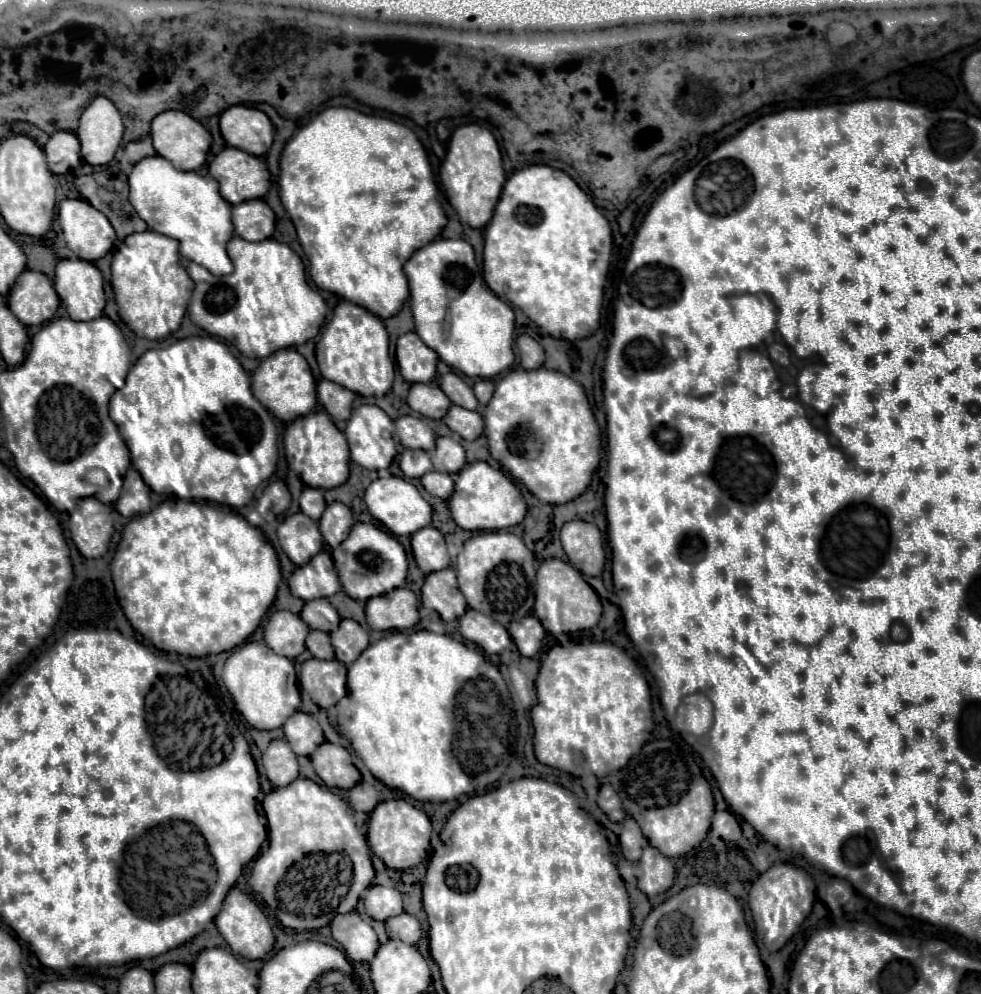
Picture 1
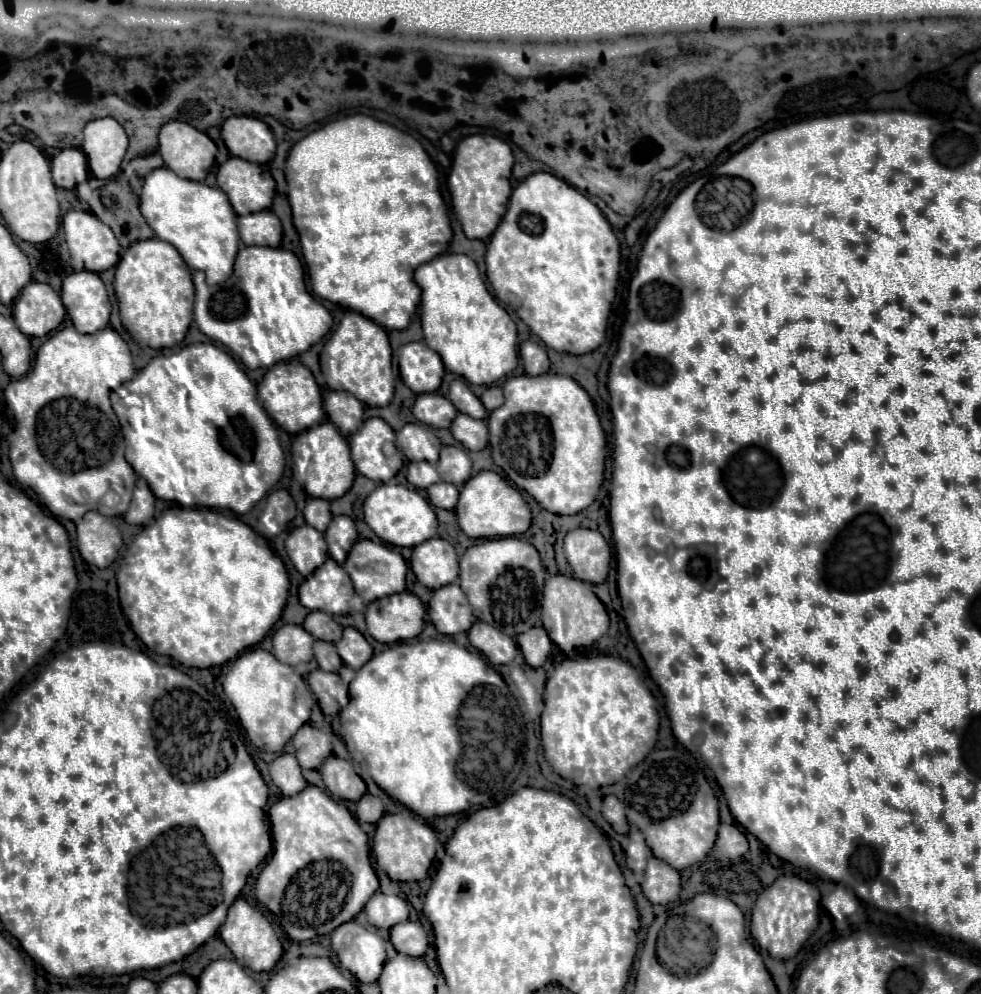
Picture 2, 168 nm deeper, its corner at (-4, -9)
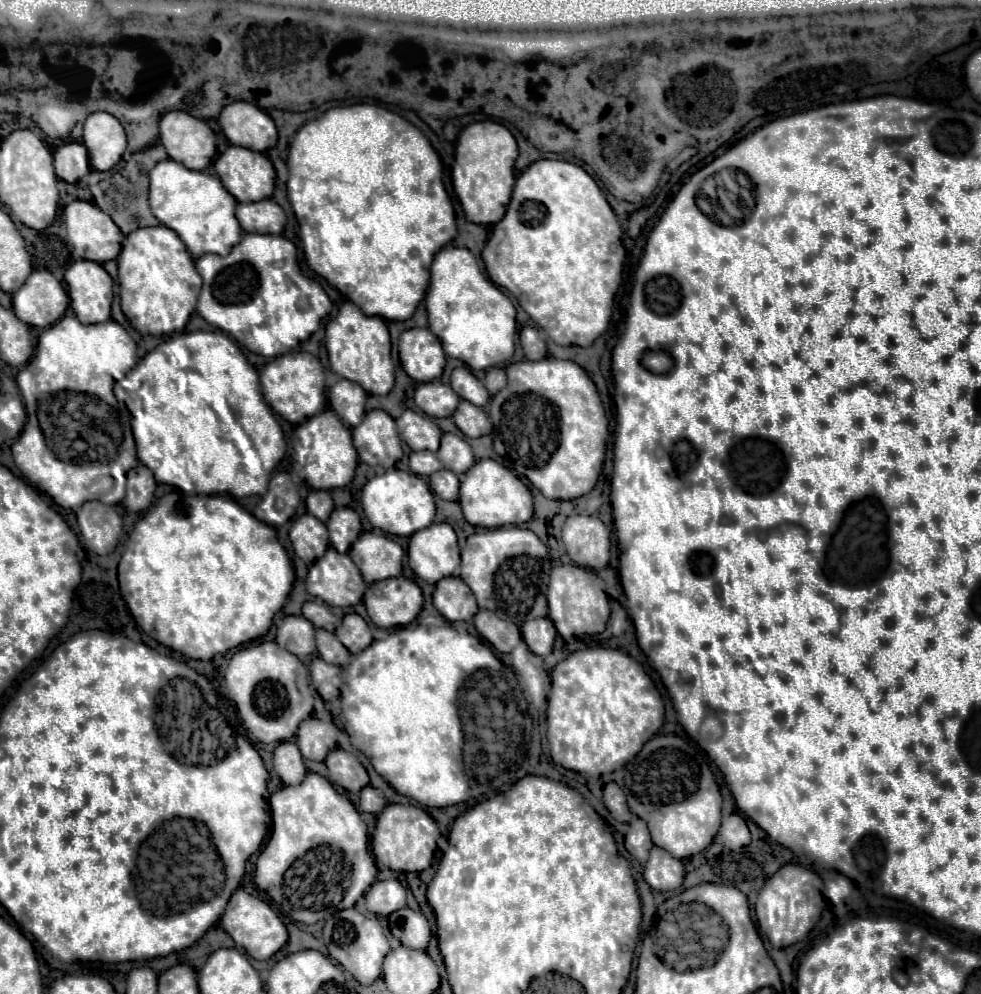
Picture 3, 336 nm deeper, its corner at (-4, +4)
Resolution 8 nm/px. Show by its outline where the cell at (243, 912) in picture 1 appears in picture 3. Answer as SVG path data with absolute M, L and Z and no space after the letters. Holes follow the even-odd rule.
M241 887L231 895L227 909L221 917L221 925L233 937L235 945L245 949L253 959L269 959L287 943L287 929L279 915L265 901L251 897Z

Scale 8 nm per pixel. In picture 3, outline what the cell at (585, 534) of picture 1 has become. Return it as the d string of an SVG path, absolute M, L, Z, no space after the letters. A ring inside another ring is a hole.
M567 517L563 525L563 543L567 555L581 567L603 569L609 563L609 529L597 517Z

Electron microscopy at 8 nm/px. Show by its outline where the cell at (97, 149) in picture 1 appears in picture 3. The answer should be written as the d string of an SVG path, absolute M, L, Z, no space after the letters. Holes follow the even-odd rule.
M105 111L91 113L83 127L83 143L89 151L93 169L109 171L127 147L125 129L117 117Z

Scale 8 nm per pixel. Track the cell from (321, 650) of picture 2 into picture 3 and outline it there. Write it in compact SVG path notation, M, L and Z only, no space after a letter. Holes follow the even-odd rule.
M317 629L317 651L323 661L333 665L347 665L351 657L351 653L341 645L341 641L325 629Z

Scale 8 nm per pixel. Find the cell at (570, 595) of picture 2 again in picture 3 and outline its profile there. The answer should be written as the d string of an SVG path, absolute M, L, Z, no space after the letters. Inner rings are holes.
M577 565L553 567L549 575L547 601L549 601L549 619L555 623L555 629L559 631L561 637L569 639L605 631L605 625L609 621L609 599L601 587L601 579L593 571L587 571Z

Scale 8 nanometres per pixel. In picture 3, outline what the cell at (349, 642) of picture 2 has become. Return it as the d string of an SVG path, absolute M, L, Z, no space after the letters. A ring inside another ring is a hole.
M349 613L343 617L343 623L341 627L335 631L337 639L353 653L361 653L365 647L371 645L373 637L371 637L371 629L369 625L365 623L365 619L357 613Z

